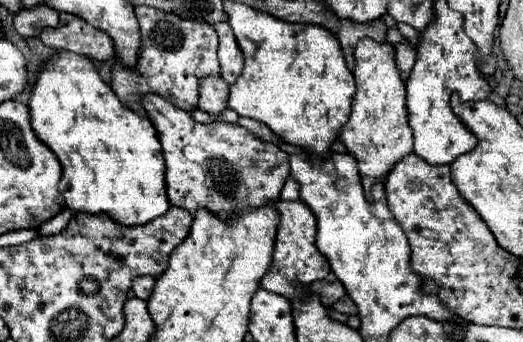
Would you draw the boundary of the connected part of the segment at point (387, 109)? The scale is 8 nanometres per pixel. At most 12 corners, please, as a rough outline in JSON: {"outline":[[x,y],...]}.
{"outline":[[357,44],[339,140],[365,196],[413,152],[395,46]]}

